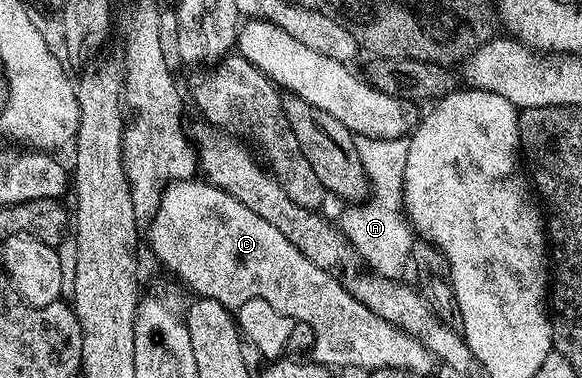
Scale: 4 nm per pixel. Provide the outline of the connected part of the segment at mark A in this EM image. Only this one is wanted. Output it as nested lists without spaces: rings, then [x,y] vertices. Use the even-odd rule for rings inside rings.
[[[373,136],[356,138],[361,165],[371,183],[371,193],[361,203],[342,208],[337,226],[366,266],[386,272],[391,279],[399,279],[411,263],[411,247],[417,242],[413,228],[403,210],[403,195],[395,195],[395,167],[387,167],[387,159],[395,159],[395,151],[387,151],[387,143],[371,143]]]

